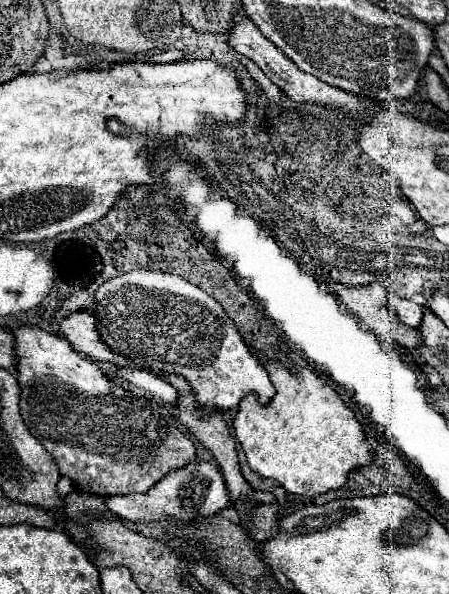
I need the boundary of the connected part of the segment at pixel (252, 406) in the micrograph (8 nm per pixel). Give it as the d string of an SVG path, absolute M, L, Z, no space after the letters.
M278 355L278 359L270 359L270 361L264 359L262 363L278 393L268 405L260 405L256 395L244 397L234 417L236 439L240 441L246 453L246 459L256 473L278 481L288 493L294 493L300 497L316 497L320 493L340 489L348 481L350 471L372 465L374 461L372 451L366 443L360 423L356 421L352 409L344 405L344 401L338 397L338 393L332 387L328 387L312 371L290 363L284 355Z

